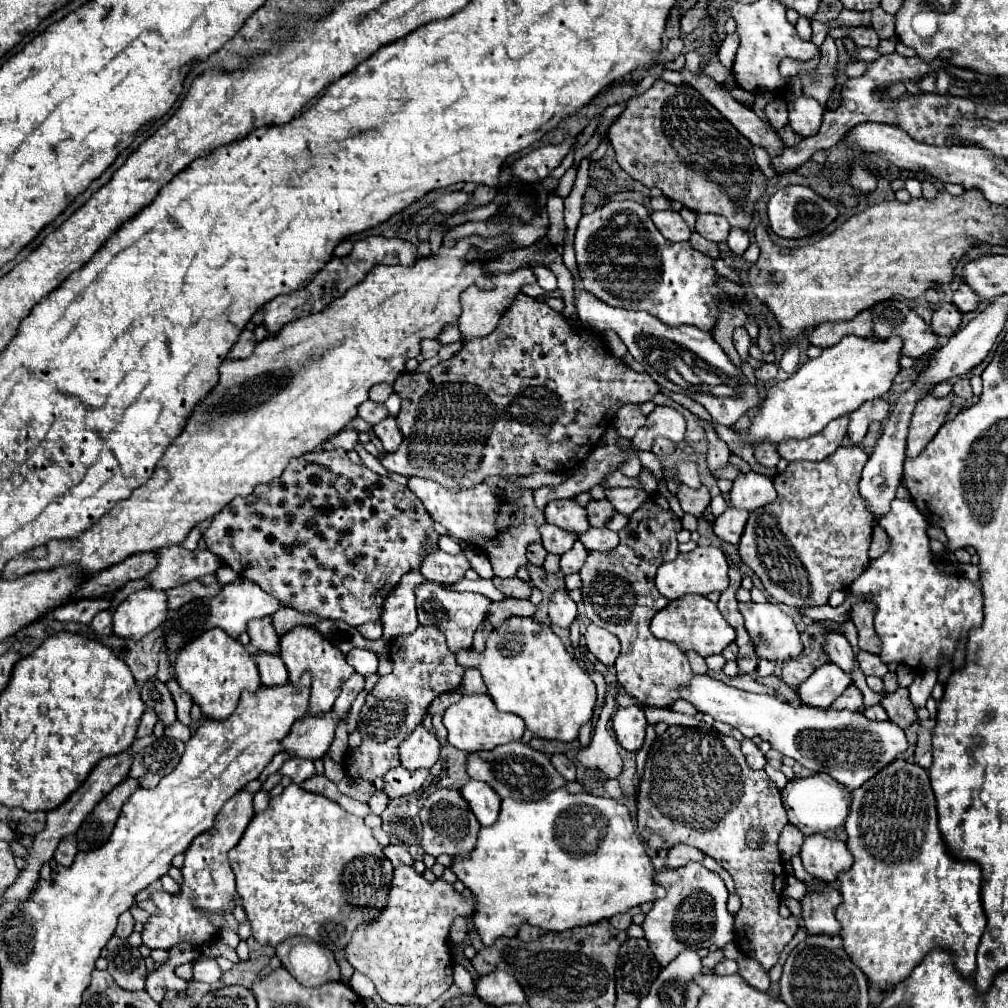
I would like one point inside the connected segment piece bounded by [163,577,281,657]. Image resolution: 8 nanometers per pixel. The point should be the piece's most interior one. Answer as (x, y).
(237, 603)

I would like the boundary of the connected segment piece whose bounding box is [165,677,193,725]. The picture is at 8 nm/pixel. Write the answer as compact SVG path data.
M171 677L165 685L167 685L167 689L171 691L173 701L175 701L175 705L177 705L177 721L181 721L183 725L189 725L189 723L191 723L189 711L191 711L191 705L193 705L191 697L189 697L189 695L187 695L179 685L177 685L175 677Z

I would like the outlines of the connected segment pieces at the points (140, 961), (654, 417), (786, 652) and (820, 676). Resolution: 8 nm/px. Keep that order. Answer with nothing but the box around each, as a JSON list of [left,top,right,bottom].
[[107,937,147,991],[633,407,685,451],[739,603,803,663],[799,663,849,709]]

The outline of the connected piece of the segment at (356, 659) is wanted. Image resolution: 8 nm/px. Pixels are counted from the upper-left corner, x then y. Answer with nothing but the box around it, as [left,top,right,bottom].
[347,649,379,677]

